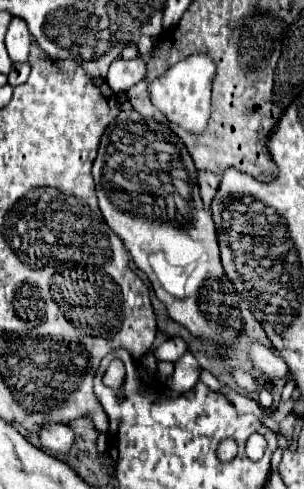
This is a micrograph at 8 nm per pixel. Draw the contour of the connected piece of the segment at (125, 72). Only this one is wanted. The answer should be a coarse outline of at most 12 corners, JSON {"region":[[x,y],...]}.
{"region":[[118,58],[106,82],[114,92],[126,92],[144,78],[140,58]]}

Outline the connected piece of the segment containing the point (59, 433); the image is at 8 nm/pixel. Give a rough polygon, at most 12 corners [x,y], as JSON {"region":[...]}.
{"region":[[48,424],[40,444],[50,452],[68,454],[74,432],[64,424]]}

